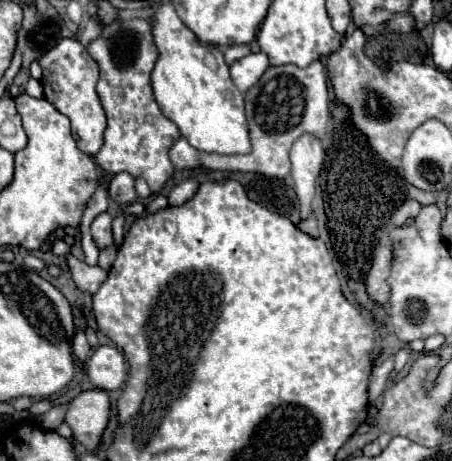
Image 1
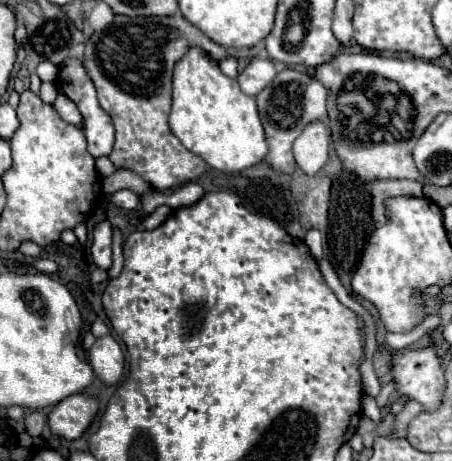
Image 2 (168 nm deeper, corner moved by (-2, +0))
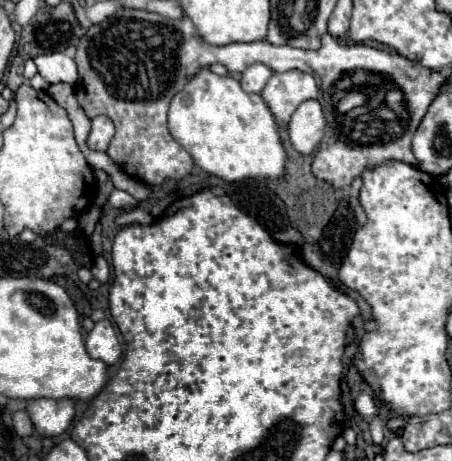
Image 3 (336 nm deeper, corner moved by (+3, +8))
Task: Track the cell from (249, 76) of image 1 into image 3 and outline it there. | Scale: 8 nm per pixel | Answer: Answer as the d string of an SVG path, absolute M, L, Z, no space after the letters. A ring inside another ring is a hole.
M252 64L244 70L242 74L242 88L244 92L250 92L250 94L260 94L268 82L268 78L272 76L272 72L264 66L264 64Z

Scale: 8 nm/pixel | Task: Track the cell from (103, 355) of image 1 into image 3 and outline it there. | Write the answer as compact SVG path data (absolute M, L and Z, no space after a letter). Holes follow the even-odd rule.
M100 320L94 324L94 328L86 336L86 350L92 358L106 364L114 364L120 358L122 348L110 320Z

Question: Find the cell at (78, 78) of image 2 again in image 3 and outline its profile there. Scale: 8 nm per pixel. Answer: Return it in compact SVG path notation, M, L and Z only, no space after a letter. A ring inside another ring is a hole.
M98 116L92 120L92 130L88 136L88 148L96 150L96 152L106 152L112 136L114 136L112 120L108 120L108 116Z

